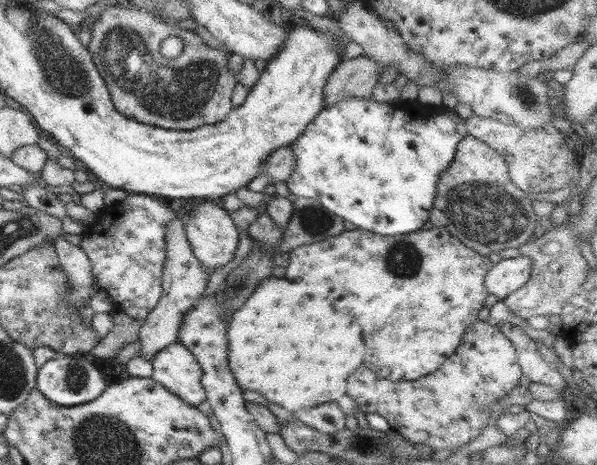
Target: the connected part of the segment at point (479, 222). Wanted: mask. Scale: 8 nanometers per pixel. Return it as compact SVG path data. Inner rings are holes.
M472 135L460 141L450 168L440 175L433 206L444 211L459 232L496 253L528 243L539 223L530 195L512 182L505 158Z

